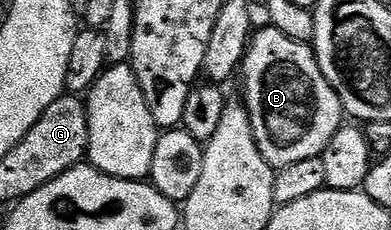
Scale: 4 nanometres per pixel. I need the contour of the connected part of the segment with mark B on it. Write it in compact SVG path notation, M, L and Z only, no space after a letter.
M264 26L264 29L257 31L253 35L252 42L248 46L248 53L244 56L242 65L242 77L244 76L244 96L242 95L242 103L250 114L250 122L252 123L252 133L256 139L258 150L262 154L262 158L266 158L266 162L271 164L273 169L279 170L290 166L293 162L302 162L305 158L314 158L315 156L323 156L326 146L330 142L330 138L334 138L334 134L342 126L340 119L345 119L346 113L340 104L340 99L335 90L330 86L330 82L326 82L326 78L322 74L322 70L316 61L316 53L308 44L302 42L294 42L294 38L286 38L286 34L282 34L277 28Z

